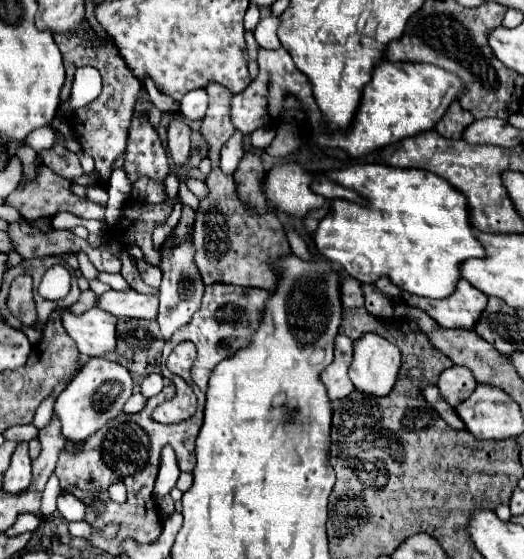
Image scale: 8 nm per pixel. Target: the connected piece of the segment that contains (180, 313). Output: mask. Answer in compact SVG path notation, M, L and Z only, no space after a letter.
M193 228L191 232L187 234L187 238L183 238L183 242L179 242L177 246L171 246L171 238L175 238L175 234L169 234L165 244L163 244L163 250L161 250L161 264L159 264L159 270L163 272L163 282L161 282L161 288L159 288L159 314L157 314L157 322L159 322L159 328L161 328L161 334L163 334L163 340L169 342L171 336L183 328L187 322L191 322L193 314L199 310L201 306L201 298L203 298L203 282L199 282L199 270L195 270L195 246L191 246L191 234L193 234Z

